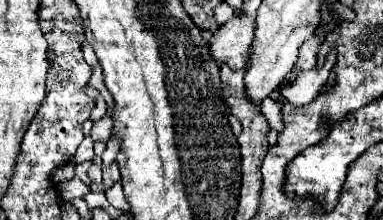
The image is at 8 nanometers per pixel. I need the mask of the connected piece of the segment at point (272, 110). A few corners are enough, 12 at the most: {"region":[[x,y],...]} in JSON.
{"region":[[266,97],[262,113],[274,131],[282,131],[280,103]]}

